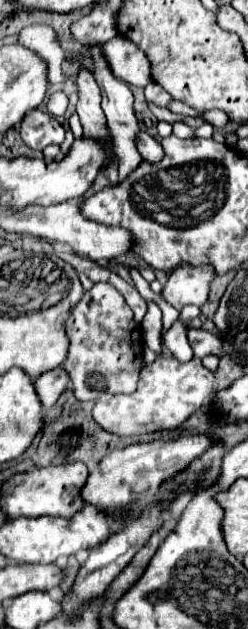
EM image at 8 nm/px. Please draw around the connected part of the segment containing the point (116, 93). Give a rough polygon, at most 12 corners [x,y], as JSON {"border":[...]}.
{"border":[[93,46],[95,80],[103,94],[119,180],[143,160],[133,94]]}

